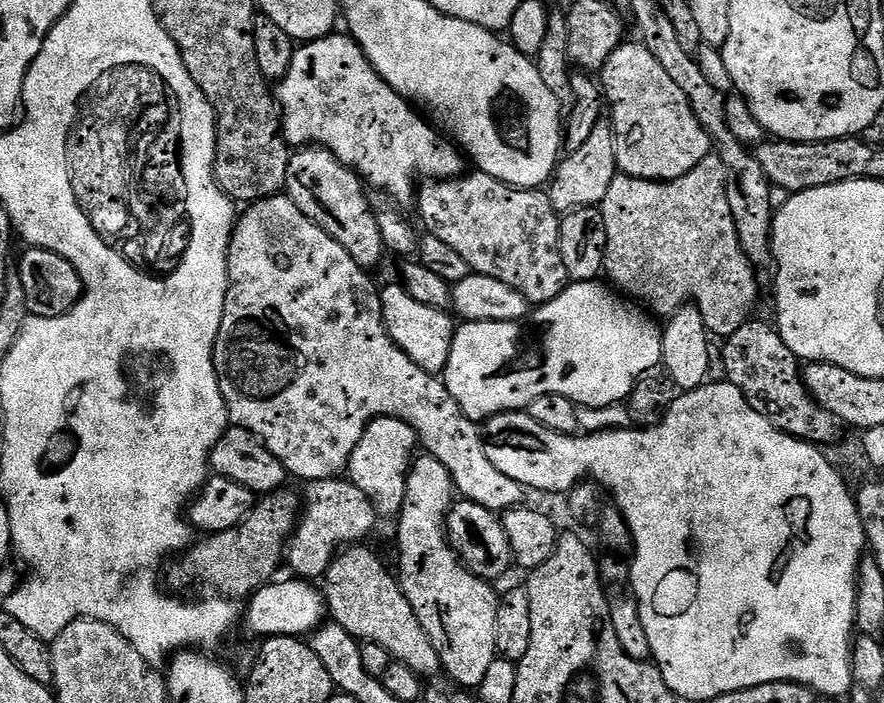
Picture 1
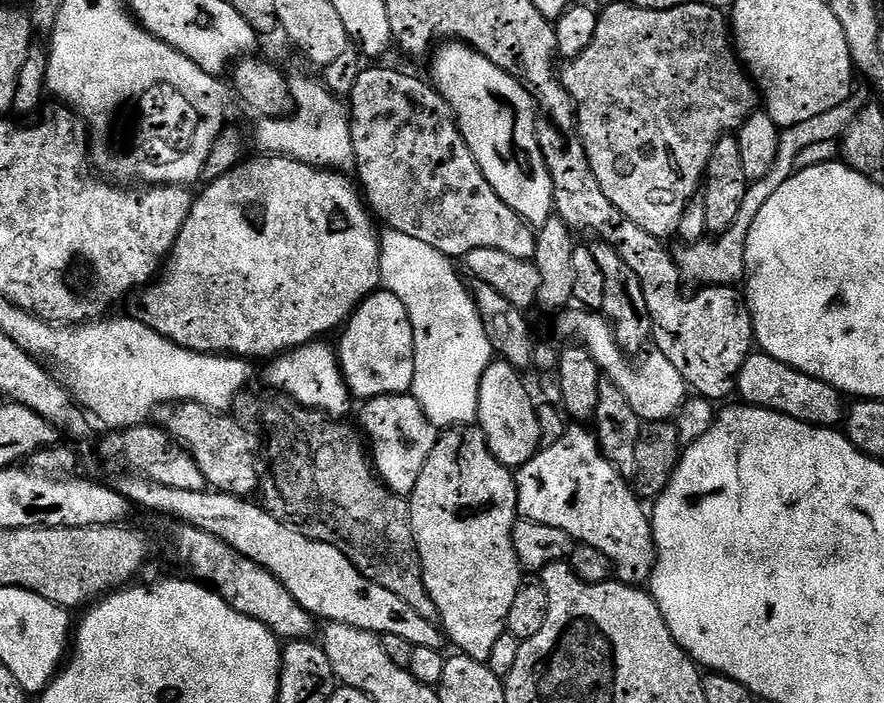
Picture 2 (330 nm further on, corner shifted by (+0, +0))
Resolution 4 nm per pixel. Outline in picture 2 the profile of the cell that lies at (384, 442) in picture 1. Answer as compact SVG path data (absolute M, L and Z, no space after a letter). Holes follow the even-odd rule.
M380 395L365 401L360 412L361 429L370 449L370 458L377 476L392 492L408 498L417 485L418 478L425 468L430 451L439 440L440 430L426 418L424 408L415 396Z

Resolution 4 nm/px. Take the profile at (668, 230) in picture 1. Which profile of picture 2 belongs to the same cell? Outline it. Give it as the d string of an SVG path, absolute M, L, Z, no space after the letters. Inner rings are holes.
M853 94L844 100L834 110L826 110L826 114L818 114L818 118L810 118L807 122L798 122L794 126L783 129L778 142L778 158L774 158L774 166L770 166L770 174L761 180L753 180L748 185L748 192L742 202L741 209L733 225L715 238L705 238L696 244L684 244L681 252L675 253L676 266L681 277L695 286L736 286L745 279L744 259L746 258L746 238L750 234L750 226L754 226L754 218L758 218L758 210L770 202L774 190L782 186L797 171L795 163L798 154L818 142L839 141L846 134L846 130L860 117L866 100L859 94Z

